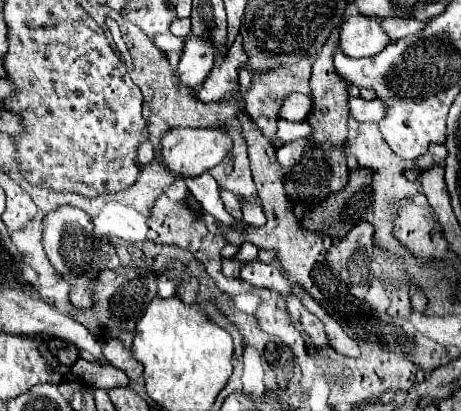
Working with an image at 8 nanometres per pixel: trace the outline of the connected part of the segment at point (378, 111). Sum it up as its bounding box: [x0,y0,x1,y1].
[348,97,384,123]

